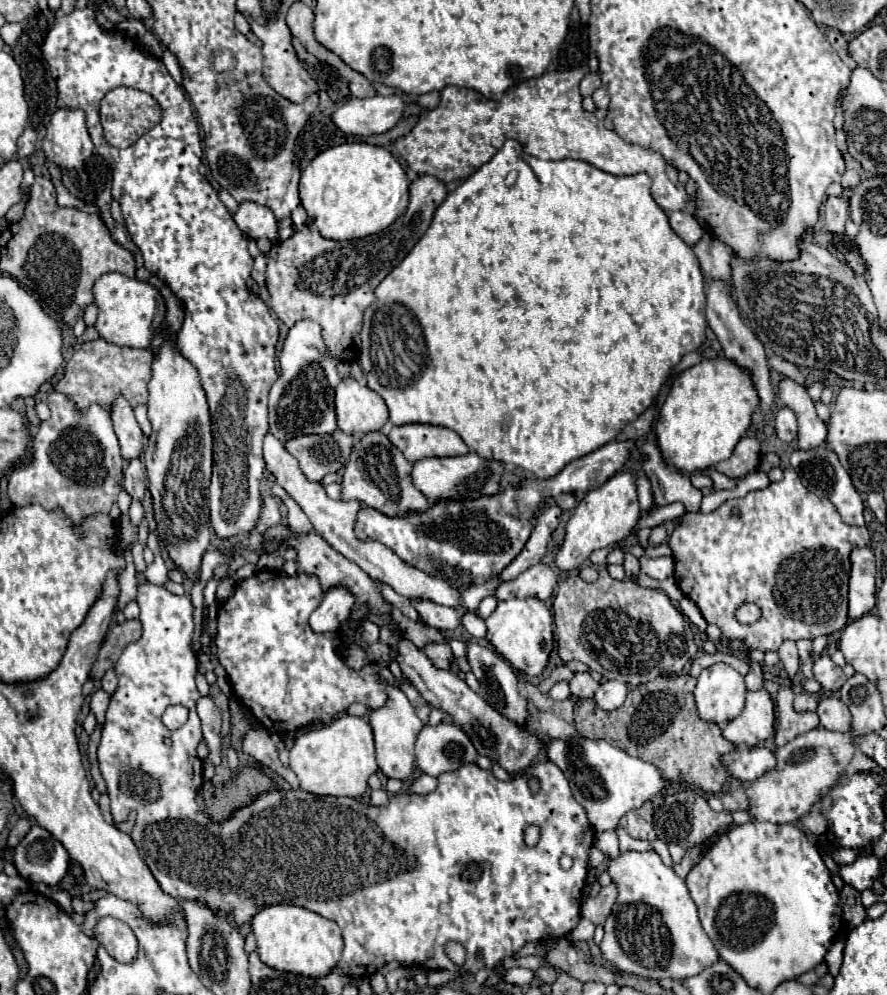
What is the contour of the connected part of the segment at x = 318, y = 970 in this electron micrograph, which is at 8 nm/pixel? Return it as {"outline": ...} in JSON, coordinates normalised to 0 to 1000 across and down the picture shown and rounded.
{"outline":[[[303,910],[294,914],[285,926],[283,936],[290,944],[290,958],[294,966],[308,974],[333,978],[342,982],[366,982],[380,972],[387,956],[384,934],[353,916],[333,910]]]}

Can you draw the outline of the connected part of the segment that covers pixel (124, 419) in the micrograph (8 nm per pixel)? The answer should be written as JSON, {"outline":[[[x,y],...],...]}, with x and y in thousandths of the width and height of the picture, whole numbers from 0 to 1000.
{"outline":[[[134,399],[130,403],[125,421],[127,421],[132,441],[134,441],[134,451],[136,451],[139,463],[148,463],[148,461],[157,459],[163,449],[163,437],[152,423],[148,407],[139,399]]]}

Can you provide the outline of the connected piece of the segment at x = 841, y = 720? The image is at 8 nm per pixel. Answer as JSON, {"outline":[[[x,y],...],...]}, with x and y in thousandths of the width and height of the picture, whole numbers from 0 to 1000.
{"outline":[[[946,701],[928,703],[921,711],[921,719],[930,733],[946,735],[946,737],[955,735],[955,709],[950,709]]]}

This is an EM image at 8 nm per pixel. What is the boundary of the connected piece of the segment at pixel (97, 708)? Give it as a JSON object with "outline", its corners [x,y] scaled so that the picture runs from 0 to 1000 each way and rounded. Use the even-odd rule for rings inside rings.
{"outline":[[[109,692],[109,694],[103,698],[103,715],[105,715],[107,721],[109,721],[109,727],[116,727],[116,725],[118,725],[118,715],[121,715],[123,703],[125,703],[125,701],[123,701],[116,692]]]}

